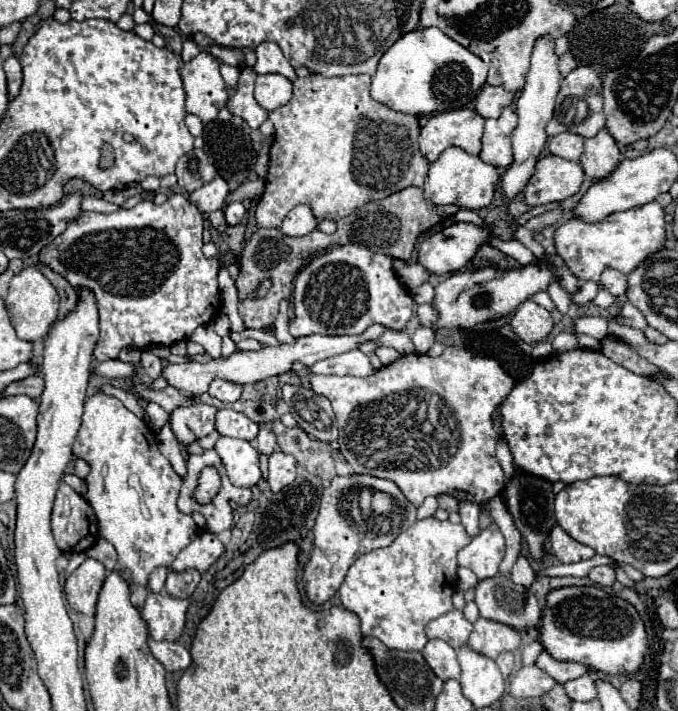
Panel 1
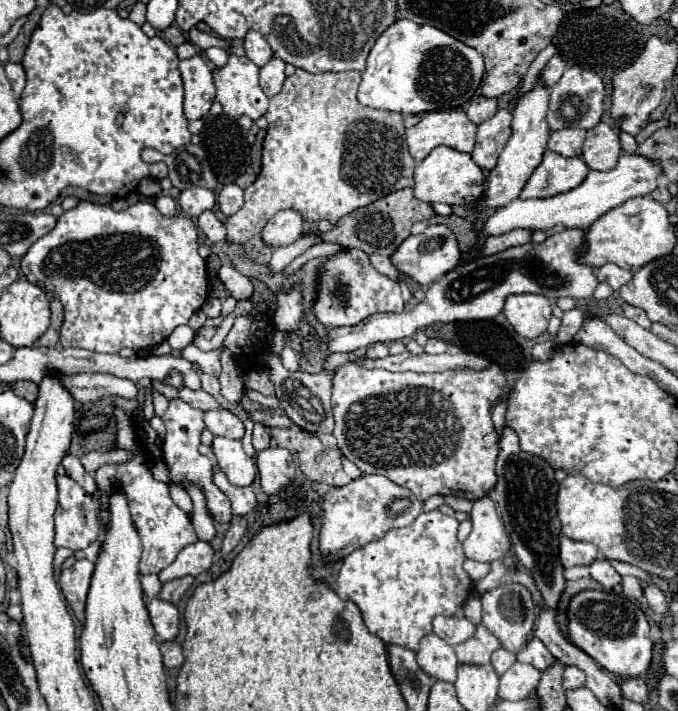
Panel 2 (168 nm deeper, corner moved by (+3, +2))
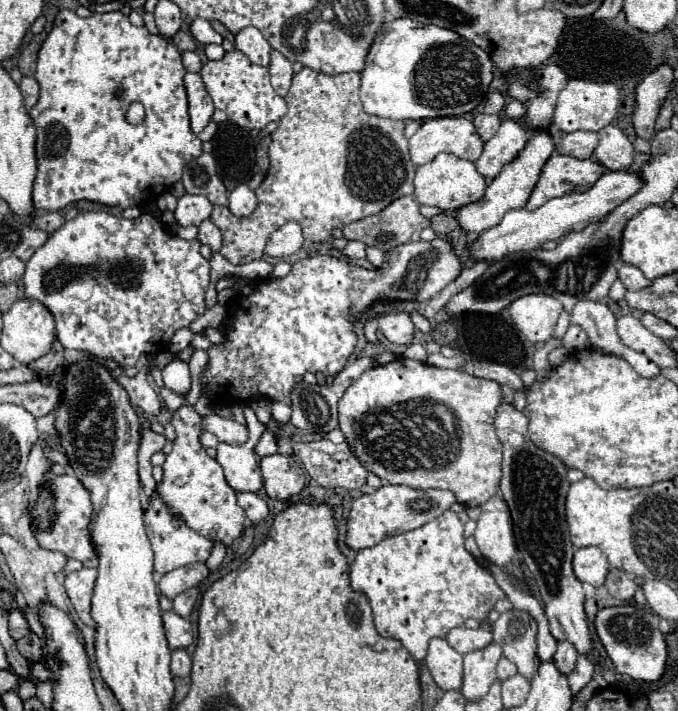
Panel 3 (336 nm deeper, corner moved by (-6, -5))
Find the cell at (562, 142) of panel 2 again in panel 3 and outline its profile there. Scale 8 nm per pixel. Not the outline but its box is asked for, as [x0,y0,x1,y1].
[558,132,598,158]

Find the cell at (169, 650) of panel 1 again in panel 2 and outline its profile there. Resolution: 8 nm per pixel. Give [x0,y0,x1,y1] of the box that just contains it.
[161,641,184,669]

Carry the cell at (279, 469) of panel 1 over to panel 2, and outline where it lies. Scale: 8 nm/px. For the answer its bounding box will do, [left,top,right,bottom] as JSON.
[255,447,295,495]

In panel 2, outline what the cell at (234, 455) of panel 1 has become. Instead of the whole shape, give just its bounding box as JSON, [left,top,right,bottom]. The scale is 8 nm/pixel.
[215,441,257,487]

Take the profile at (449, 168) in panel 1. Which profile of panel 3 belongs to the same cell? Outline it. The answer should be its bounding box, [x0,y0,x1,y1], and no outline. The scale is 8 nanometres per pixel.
[414,154,486,210]

